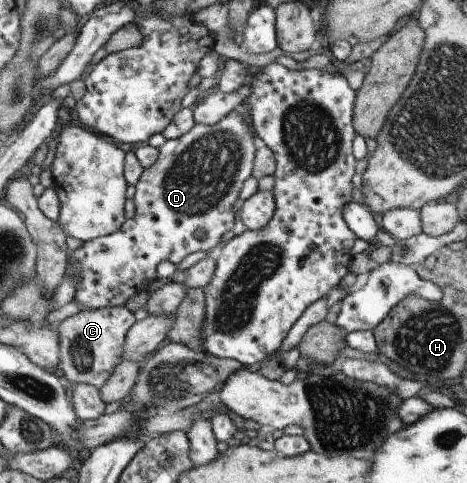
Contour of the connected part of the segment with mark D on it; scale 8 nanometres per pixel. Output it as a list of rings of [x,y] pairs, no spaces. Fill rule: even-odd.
[[[235,109],[217,125],[196,123],[189,133],[179,139],[169,140],[160,147],[157,163],[144,170],[143,177],[135,186],[132,197],[135,215],[115,233],[91,241],[71,252],[67,273],[77,279],[75,303],[88,310],[124,306],[129,297],[145,291],[148,283],[159,279],[159,263],[170,261],[179,265],[187,255],[195,251],[209,251],[223,244],[223,235],[231,231],[235,223],[235,201],[243,189],[243,183],[254,174],[258,134],[252,119],[245,112]],[[205,231],[207,237],[199,239],[197,233]]]

